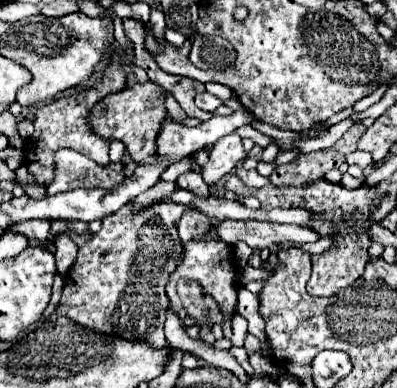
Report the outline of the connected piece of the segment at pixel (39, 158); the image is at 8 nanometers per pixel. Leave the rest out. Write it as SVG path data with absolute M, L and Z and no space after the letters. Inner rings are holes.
M112 56L112 64L104 70L102 82L98 82L94 88L74 94L72 98L58 98L36 110L34 134L30 138L26 138L26 142L24 142L24 158L26 158L26 168L36 176L38 184L48 186L52 182L52 178L54 178L52 158L54 158L56 150L60 150L60 148L72 148L76 152L82 152L84 156L92 158L100 166L106 166L110 162L110 158L108 158L110 142L106 138L100 138L98 134L92 134L92 130L88 130L88 110L92 110L92 106L96 106L96 102L100 102L102 96L118 92L124 86L126 86L126 76L118 68L118 56Z

